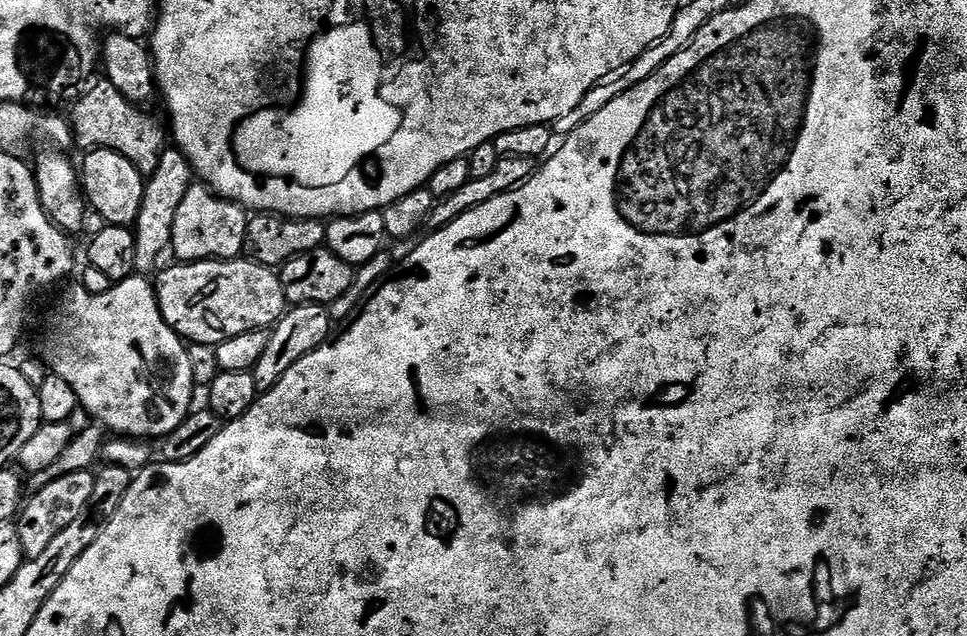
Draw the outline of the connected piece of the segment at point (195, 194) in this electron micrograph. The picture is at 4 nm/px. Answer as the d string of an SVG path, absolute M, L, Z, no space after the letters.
M193 182L174 218L171 255L176 255L175 259L180 262L237 259L246 248L249 215L249 209L244 205L216 195L207 183Z

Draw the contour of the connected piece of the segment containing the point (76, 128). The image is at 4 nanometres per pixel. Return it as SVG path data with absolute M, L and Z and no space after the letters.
M107 82L95 84L93 83L71 105L73 108L70 120L75 143L77 145L80 143L81 149L84 150L93 148L114 150L118 154L130 158L130 162L136 164L137 170L145 178L154 175L158 170L160 156L166 150L164 132L160 129L159 122L154 117L147 116L144 110L128 100L112 84Z

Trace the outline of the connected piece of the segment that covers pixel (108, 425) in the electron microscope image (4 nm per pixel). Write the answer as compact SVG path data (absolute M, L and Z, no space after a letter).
M137 274L113 283L112 288L106 290L106 294L90 294L83 290L66 293L61 298L56 313L52 316L52 325L49 326L48 337L44 340L44 354L42 356L50 369L51 375L66 378L66 382L70 382L70 386L74 386L74 394L80 399L80 408L83 411L88 411L92 415L89 417L93 421L99 422L109 433L116 436L130 436L133 440L156 442L170 435L174 430L178 430L178 426L182 426L182 422L194 408L192 395L198 391L198 385L194 378L194 366L190 366L188 344L185 341L180 341L180 336L175 330L177 331L170 323L169 317L163 316L160 312L160 300L156 297L153 281L151 279L148 281L148 278Z

